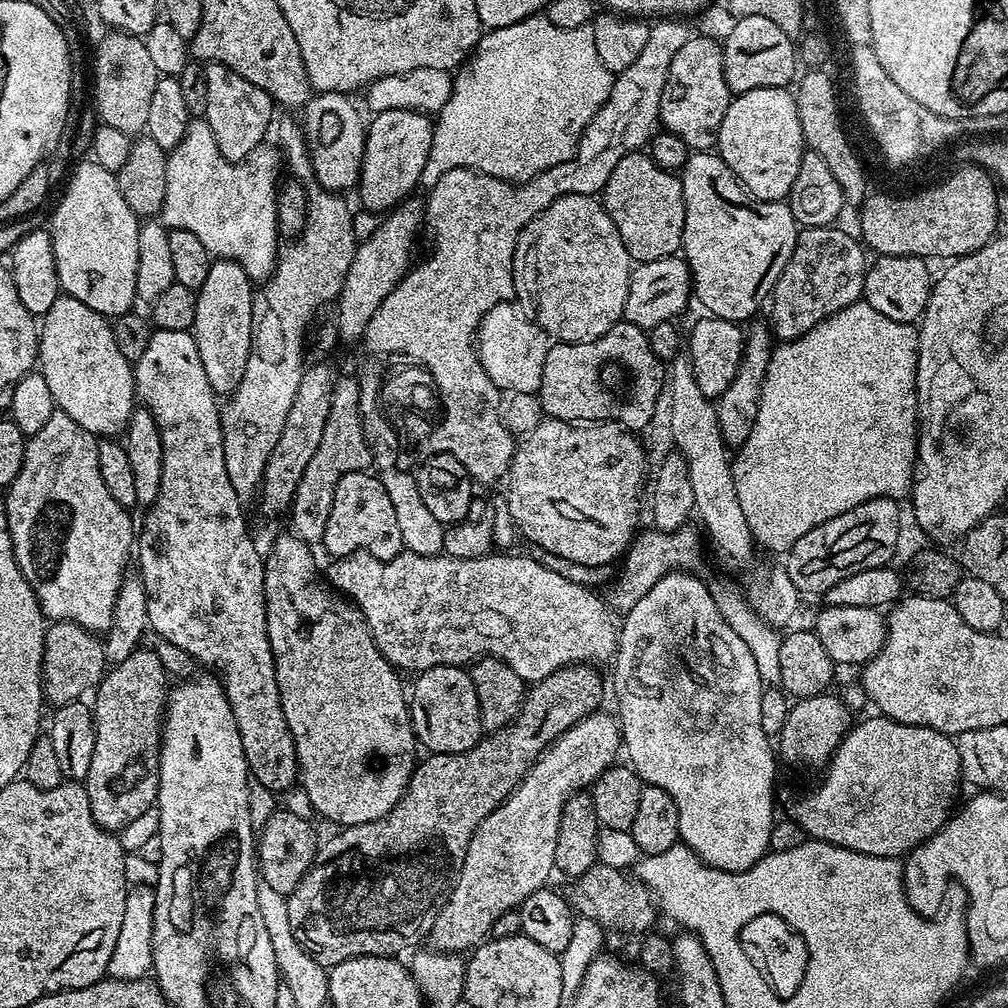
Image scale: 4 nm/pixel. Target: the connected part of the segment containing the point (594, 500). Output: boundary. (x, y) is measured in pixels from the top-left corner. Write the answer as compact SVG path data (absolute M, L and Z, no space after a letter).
M544 418L532 432L527 433L517 443L516 452L512 456L512 465L509 466L506 477L506 485L508 484L506 499L517 533L521 537L525 536L530 542L529 545L541 548L544 552L549 552L550 554L558 554L558 558L570 558L570 562L581 564L585 569L590 566L612 564L619 561L627 553L629 544L632 543L638 532L636 523L640 520L640 495L643 492L645 495L646 480L644 484L644 475L648 472L648 460L644 457L644 448L628 431L627 427L621 426L616 422L580 423Z

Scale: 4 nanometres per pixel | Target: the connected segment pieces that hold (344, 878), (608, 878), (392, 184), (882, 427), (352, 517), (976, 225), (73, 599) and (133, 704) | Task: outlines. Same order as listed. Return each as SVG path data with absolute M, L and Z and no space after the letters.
M588 662L579 664L567 664L564 668L554 670L554 674L550 674L546 678L535 681L525 691L524 700L520 704L518 714L504 728L500 728L497 732L489 732L478 741L470 750L465 752L433 752L425 755L412 769L412 777L408 780L408 788L402 794L402 798L397 804L390 809L382 818L378 818L374 822L362 822L361 824L349 824L341 827L337 836L332 836L328 841L321 843L316 850L316 857L312 860L312 864L306 870L306 874L302 878L302 882L298 882L298 886L286 898L288 901L288 913L290 914L290 930L294 930L294 938L298 938L298 942L310 954L310 958L314 958L314 962L321 964L326 970L338 966L338 962L346 962L355 956L390 956L399 957L399 952L404 952L407 948L415 949L420 939L427 937L434 926L434 918L438 918L438 914L442 910L442 906L447 902L448 896L452 893L452 888L456 885L456 880L460 876L460 871L464 865L466 858L466 850L470 846L470 838L474 838L474 830L478 830L478 826L501 804L507 796L514 791L522 782L522 778L532 768L532 764L537 760L543 752L546 752L564 733L570 730L570 726L574 726L578 721L584 720L592 712L597 711L601 707L600 704L604 700L604 688L606 692L606 680L600 677L599 667L593 666Z
M592 864L581 876L575 877L568 893L568 901L575 913L585 920L594 921L599 927L610 931L628 932L643 935L651 928L658 917L658 908L652 893L640 880L627 874L623 869Z
M386 110L375 113L371 119L364 133L358 193L370 211L384 214L413 195L415 188L412 187L420 184L420 175L430 154L434 124L425 113L414 110Z
M857 302L838 310L830 318L826 318L818 326L814 326L806 334L796 340L790 340L773 347L770 366L766 370L766 378L762 386L762 398L758 402L758 418L754 418L754 430L735 453L732 460L734 474L734 490L738 490L738 502L742 502L742 510L746 514L746 522L750 522L750 530L757 545L765 544L772 552L787 554L794 542L802 538L802 534L814 530L814 526L822 526L822 522L830 522L830 518L838 518L846 510L858 506L867 500L879 496L888 496L897 502L903 501L912 491L912 472L916 468L916 438L918 421L916 418L916 351L920 345L917 329L912 324L894 322L894 318L886 318L886 314L878 314L874 306Z
M368 470L348 472L336 483L334 504L326 518L322 547L332 558L369 552L379 560L393 560L402 551L404 544L398 530L397 515L380 477Z
M960 166L956 173L945 175L935 186L925 187L925 192L913 196L888 196L881 192L876 199L869 200L866 208L858 208L860 232L858 236L873 253L881 256L948 256L959 258L978 251L983 244L993 239L996 228L996 190L993 177L983 168Z
M57 410L46 422L46 426L42 426L42 430L38 430L38 434L27 437L24 446L24 457L22 458L22 470L18 470L18 478L14 478L14 482L8 485L6 495L8 497L2 500L2 507L6 510L8 529L14 546L14 558L18 562L26 582L30 582L30 590L34 590L45 617L52 622L68 621L76 623L93 634L106 633L111 625L115 599L125 587L124 571L127 570L128 560L130 564L130 557L134 552L134 524L132 528L132 520L128 517L131 516L129 509L118 506L118 502L114 502L110 490L106 490L106 485L102 482L102 474L98 470L97 437L86 430L82 430L82 426L78 426L78 422L74 422L74 418L70 418L65 412Z
M135 650L125 660L112 664L94 689L96 704L91 705L96 720L94 758L90 758L88 777L82 783L86 798L90 798L94 822L108 832L119 834L156 803L162 705L167 684L168 672L159 654Z

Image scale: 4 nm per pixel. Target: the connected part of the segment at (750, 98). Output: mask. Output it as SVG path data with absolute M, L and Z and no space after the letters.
M759 88L733 95L732 101L728 103L726 118L722 118L718 155L724 159L726 166L730 166L730 170L751 196L758 200L783 201L794 186L794 178L798 178L798 166L805 151L802 126L798 122L796 97L788 88Z

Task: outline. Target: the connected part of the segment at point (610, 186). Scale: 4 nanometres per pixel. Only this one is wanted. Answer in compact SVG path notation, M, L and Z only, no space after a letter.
M647 151L626 154L614 166L614 174L602 193L604 209L610 214L633 261L645 264L677 255L684 242L684 195L677 173L662 170Z

